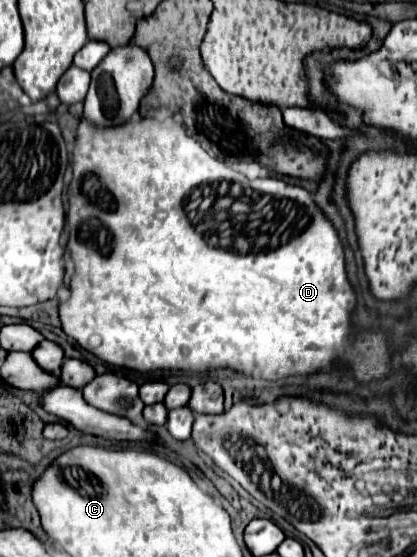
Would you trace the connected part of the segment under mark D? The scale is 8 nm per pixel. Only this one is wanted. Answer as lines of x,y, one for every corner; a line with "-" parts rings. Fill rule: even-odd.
82,118
76,130
76,142
72,150
72,182
68,204
68,248
74,260
74,276
70,278
70,298
66,302
60,302
58,314
62,330
82,348
96,354
100,360
142,372
156,368
208,370
226,364
238,372
242,370
244,374
262,380
310,374
312,370
326,368
336,358
336,354
346,356
352,362
352,374
364,382
388,376
396,368
398,360
388,358
382,334
364,334
358,336
356,346
350,344
350,310
354,308
354,292
350,290
346,278
344,250
336,230
316,208
310,192
300,186
286,184
278,178
244,180
244,174
234,172
222,162
212,160
212,156
196,140
192,140
186,130
172,118
164,122
158,122
154,118
142,118
138,122
128,120
128,124
124,122
112,128
94,126
86,118

